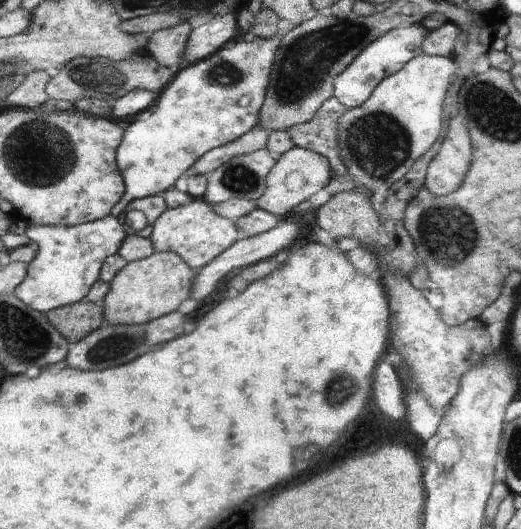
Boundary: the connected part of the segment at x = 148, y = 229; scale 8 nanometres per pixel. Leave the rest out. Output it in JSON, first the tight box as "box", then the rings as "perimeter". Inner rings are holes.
{"box":[118,195,167,238],"perimeter":[[[152,195],[149,197],[144,197],[140,199],[134,199],[132,202],[128,203],[128,206],[122,210],[122,214],[118,216],[120,224],[124,227],[124,232],[127,236],[142,236],[142,238],[150,238],[156,219],[167,209],[164,199],[159,195]],[[130,210],[136,210],[136,212],[142,212],[146,216],[148,223],[146,227],[142,230],[134,230],[130,227],[126,221],[125,217]]]}

